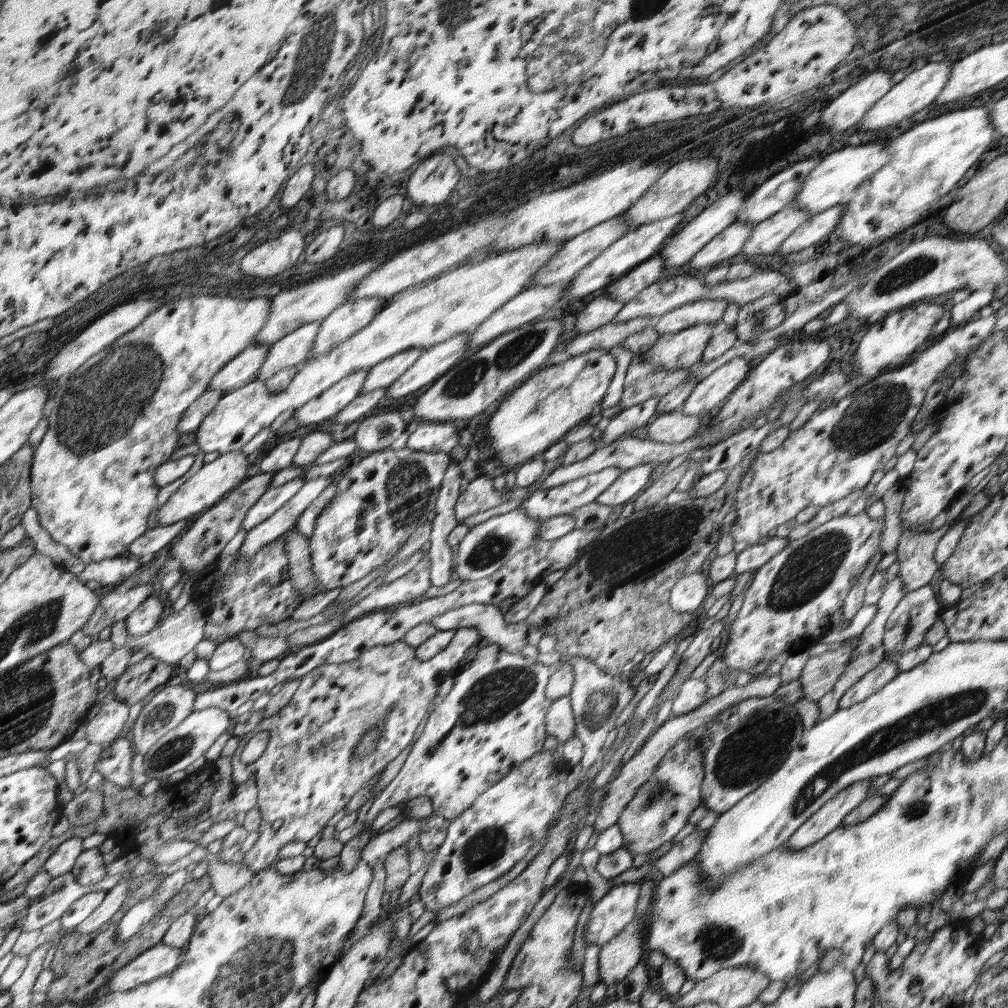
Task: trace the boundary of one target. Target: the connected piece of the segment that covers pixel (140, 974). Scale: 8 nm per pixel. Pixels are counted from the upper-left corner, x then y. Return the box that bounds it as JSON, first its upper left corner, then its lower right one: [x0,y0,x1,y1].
[106,942,184,992]

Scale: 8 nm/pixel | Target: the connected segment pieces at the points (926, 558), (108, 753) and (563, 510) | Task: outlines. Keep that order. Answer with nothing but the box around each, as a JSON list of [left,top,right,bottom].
[[897,522,953,592],[97,737,134,789],[519,467,622,521]]

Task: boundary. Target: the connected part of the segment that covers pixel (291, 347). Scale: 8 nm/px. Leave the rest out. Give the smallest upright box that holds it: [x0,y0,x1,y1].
[257,320,322,382]

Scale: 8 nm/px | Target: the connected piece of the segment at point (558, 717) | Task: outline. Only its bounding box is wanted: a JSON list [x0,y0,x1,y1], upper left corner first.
[545,696,575,746]

